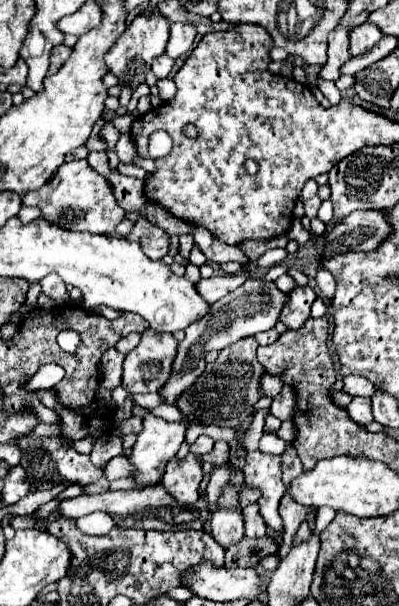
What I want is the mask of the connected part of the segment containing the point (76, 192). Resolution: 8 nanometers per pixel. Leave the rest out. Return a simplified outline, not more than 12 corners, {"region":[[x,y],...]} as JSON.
{"region":[[86,160],[62,164],[24,206],[68,230],[114,232],[126,214]]}

